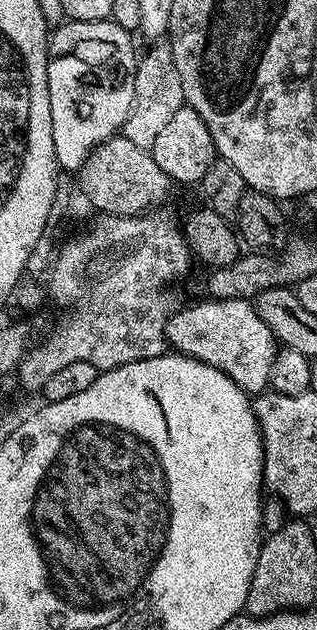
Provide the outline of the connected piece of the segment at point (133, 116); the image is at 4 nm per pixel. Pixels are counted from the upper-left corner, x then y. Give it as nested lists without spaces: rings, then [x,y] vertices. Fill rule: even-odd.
[[[159,41],[147,52],[138,56],[135,64],[135,96],[133,105],[125,117],[121,134],[133,141],[134,145],[150,152],[153,141],[161,134],[161,128],[171,120],[177,109],[185,106],[181,77],[177,77],[177,65],[173,65],[173,53],[166,42]]]

